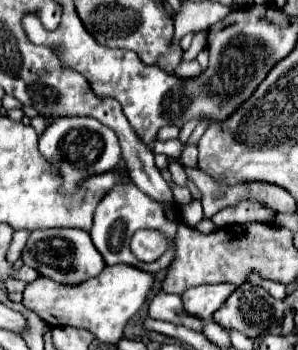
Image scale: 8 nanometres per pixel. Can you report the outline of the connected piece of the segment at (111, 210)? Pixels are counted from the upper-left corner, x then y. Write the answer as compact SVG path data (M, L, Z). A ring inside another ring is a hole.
M122 183L118 187L114 187L96 207L94 211L94 225L92 225L92 243L94 247L100 251L100 255L104 257L104 261L108 265L116 265L116 263L126 263L126 265L134 265L143 271L157 273L166 269L174 261L174 251L166 249L162 257L158 257L156 261L151 263L141 262L136 259L136 255L130 251L130 239L136 233L136 229L154 229L164 233L168 239L172 239L176 235L178 223L174 219L174 215L168 211L168 207L162 207L162 203L150 199L148 195L142 195L142 191L134 185L134 183Z

